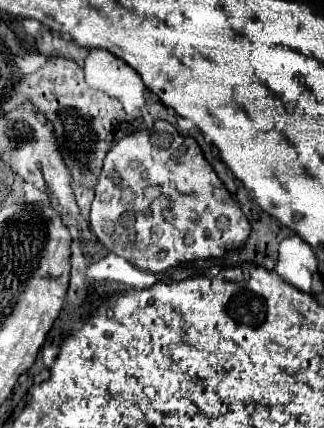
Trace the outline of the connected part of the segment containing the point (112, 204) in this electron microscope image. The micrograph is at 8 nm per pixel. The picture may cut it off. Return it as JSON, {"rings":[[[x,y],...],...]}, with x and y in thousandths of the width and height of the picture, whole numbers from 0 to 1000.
{"rings":[[[478,285],[466,304],[423,304],[367,327],[324,364],[324,388],[281,477],[281,537],[349,593],[460,636],[515,636],[565,612],[694,603],[701,589],[756,575],[775,523],[731,467],[701,449],[657,388],[633,374],[608,327],[565,318],[522,285]]]}

